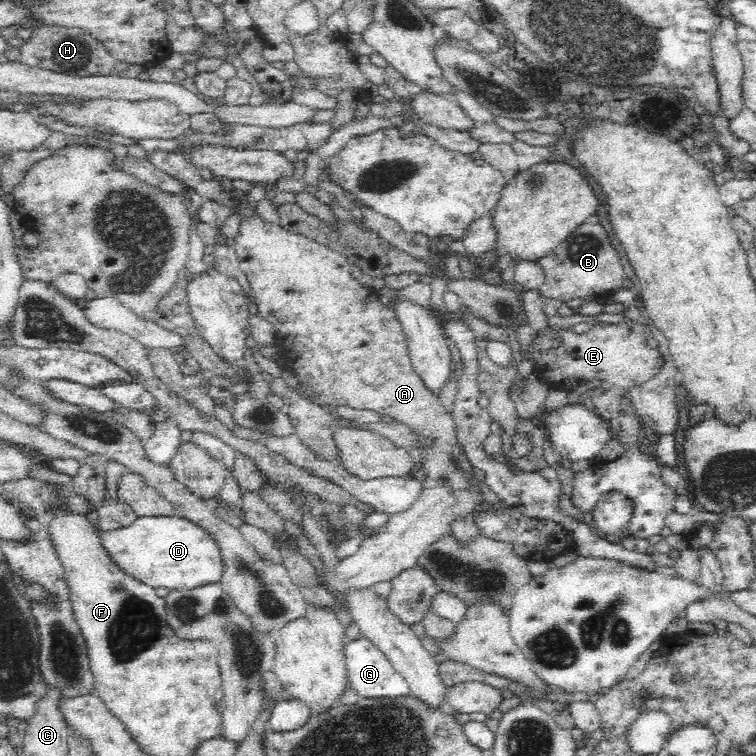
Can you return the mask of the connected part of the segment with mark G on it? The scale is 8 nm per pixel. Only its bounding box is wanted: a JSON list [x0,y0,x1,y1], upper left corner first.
[344,637,411,698]

